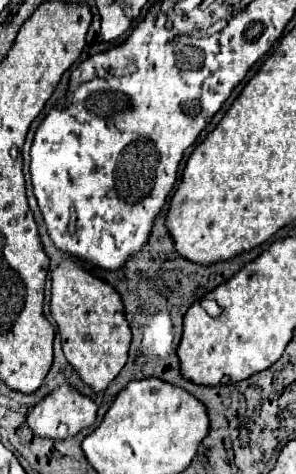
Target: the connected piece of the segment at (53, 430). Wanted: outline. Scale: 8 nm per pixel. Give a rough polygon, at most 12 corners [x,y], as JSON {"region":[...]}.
{"region":[[62,384],[28,410],[36,436],[65,440],[94,424],[96,404]]}

